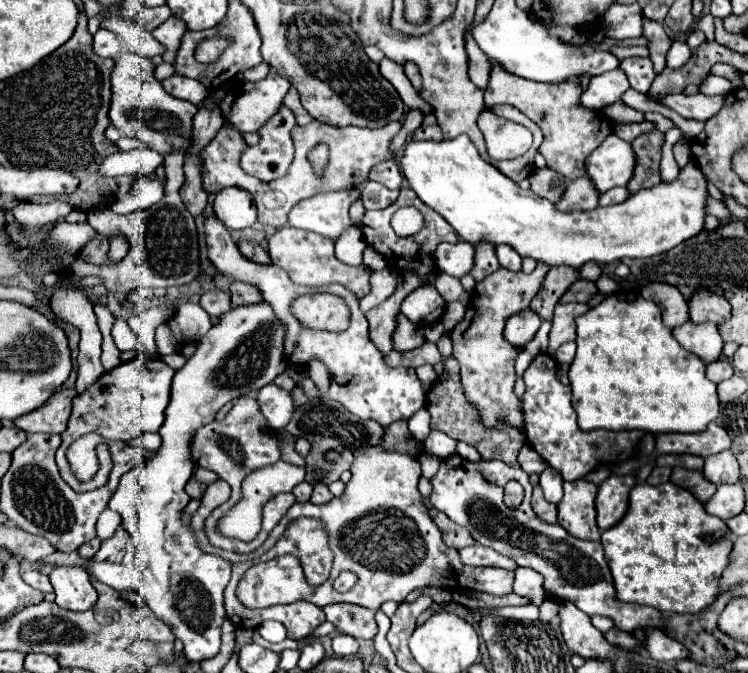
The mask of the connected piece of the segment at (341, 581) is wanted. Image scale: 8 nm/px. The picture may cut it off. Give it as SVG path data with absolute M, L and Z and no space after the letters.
M341 572L339 578L335 580L333 588L335 588L337 592L347 592L355 582L357 582L357 576L355 576L355 574L351 574L351 572Z

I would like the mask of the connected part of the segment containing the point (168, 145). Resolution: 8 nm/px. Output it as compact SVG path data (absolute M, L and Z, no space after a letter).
M125 52L117 58L117 66L111 72L111 124L127 136L137 138L145 148L167 154L171 150L187 150L191 142L191 118L197 106L187 100L179 100L167 94L161 82L155 78L155 64L147 56Z

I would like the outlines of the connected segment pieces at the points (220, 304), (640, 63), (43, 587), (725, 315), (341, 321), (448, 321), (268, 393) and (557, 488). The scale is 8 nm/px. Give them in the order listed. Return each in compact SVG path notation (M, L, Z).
M209 290L201 296L199 304L205 308L207 314L211 316L223 316L223 312L229 312L231 302L229 302L229 294L223 290Z
M625 58L619 66L621 70L625 70L631 88L635 88L641 94L647 94L657 72L653 70L653 64L649 58Z
M37 570L23 572L21 576L23 576L23 580L25 580L29 586L33 586L33 588L37 588L37 590L45 592L45 594L47 594L47 592L53 592L53 588L51 588L51 582L49 582L49 576L45 576L45 574L37 572Z
M699 286L689 300L689 316L693 324L701 324L701 322L721 324L729 320L731 306L721 294L713 292L711 288Z
M327 292L295 298L291 304L291 312L303 326L329 332L347 330L351 318L351 310L347 308L347 304L343 304L343 298Z
M461 302L447 304L443 314L443 326L447 328L447 334L455 328L455 324L459 324L459 320L463 320L463 316L465 316L465 306Z
M267 384L255 392L255 400L259 400L259 408L271 430L281 430L291 420L295 410L289 392L277 388L275 384Z
M547 466L547 468L541 472L539 486L543 488L543 494L545 494L545 500L547 500L547 502L557 504L557 502L563 498L563 478L561 478L559 472L555 472L553 468Z

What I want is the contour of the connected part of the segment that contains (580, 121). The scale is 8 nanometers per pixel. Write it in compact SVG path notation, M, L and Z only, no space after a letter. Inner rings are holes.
M493 64L493 72L489 80L507 80L507 84L487 84L485 90L485 104L493 108L495 104L511 104L527 114L541 130L543 130L543 144L539 152L547 160L547 166L555 172L563 174L567 180L577 180L585 176L585 162L587 156L613 132L611 120L603 112L591 112L589 108L579 108L581 84L577 80L567 80L567 84L543 84L523 80L505 72L499 64Z

